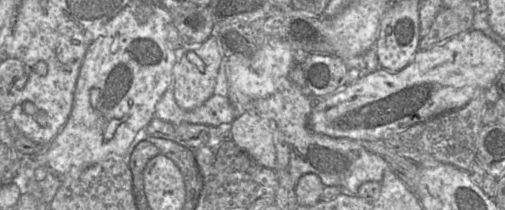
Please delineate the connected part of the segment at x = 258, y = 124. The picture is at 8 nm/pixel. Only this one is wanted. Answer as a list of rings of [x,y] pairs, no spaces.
[[[244,112],[228,126],[228,136],[257,164],[274,170],[276,149],[268,119],[256,112]]]

